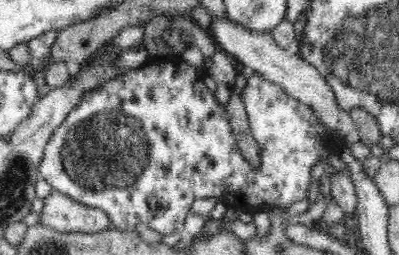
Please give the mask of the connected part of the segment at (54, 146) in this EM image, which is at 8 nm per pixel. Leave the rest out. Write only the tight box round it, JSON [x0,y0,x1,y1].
[38,57,348,235]

